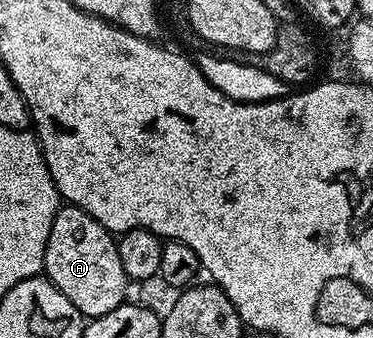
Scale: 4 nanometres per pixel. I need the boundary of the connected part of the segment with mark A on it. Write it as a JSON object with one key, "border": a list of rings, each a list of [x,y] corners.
{"border":[[[62,204],[52,221],[44,252],[43,271],[52,285],[82,313],[83,319],[99,318],[127,301],[128,279],[124,264],[120,264],[120,252],[115,235],[105,230],[88,212],[78,206]]]}

